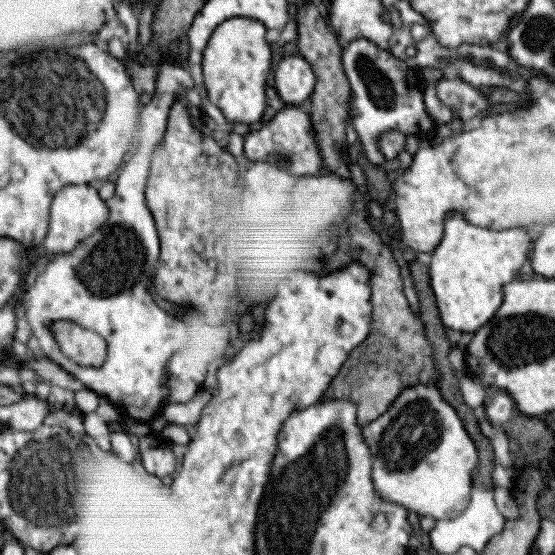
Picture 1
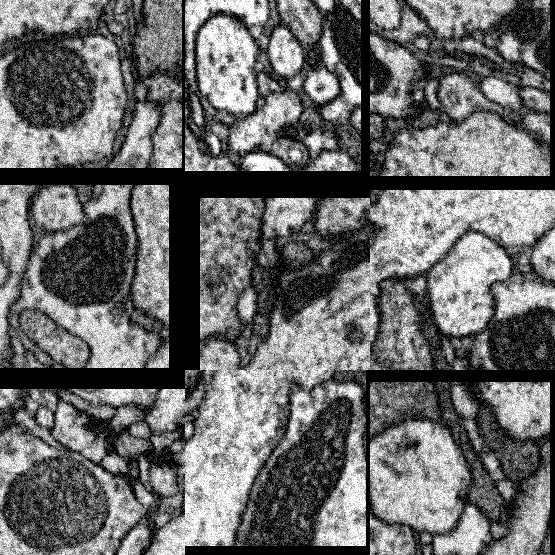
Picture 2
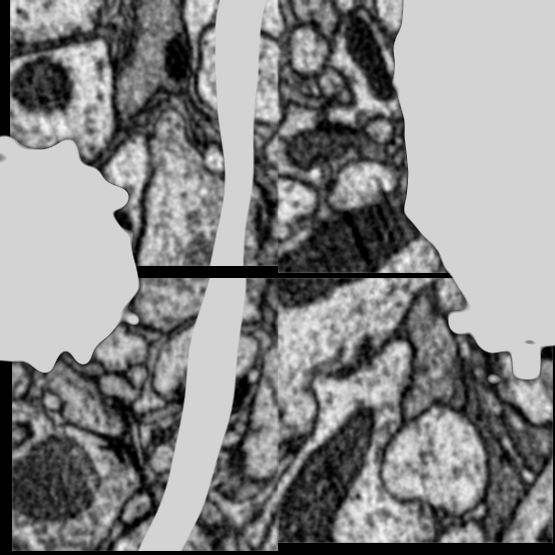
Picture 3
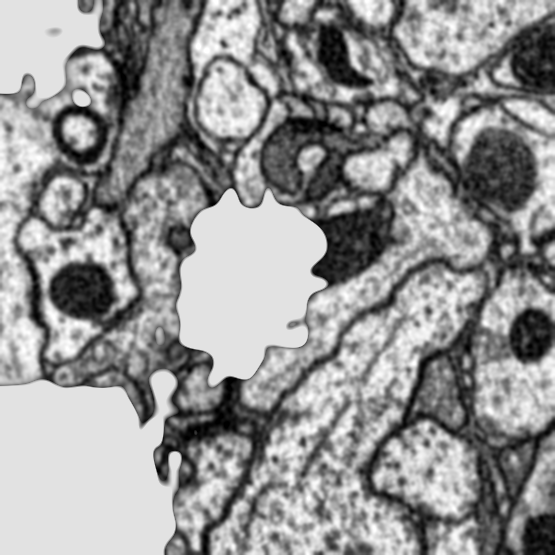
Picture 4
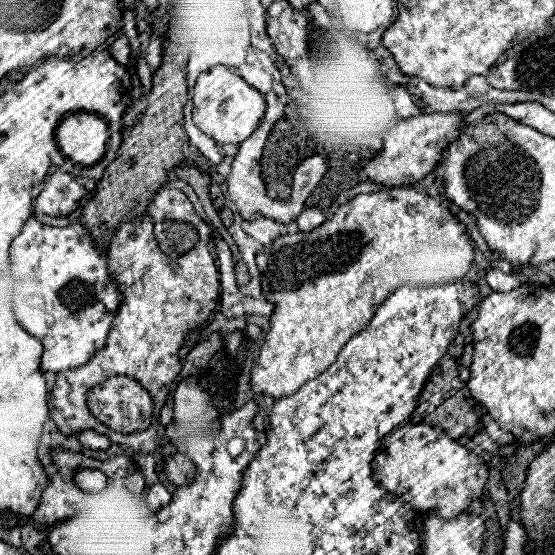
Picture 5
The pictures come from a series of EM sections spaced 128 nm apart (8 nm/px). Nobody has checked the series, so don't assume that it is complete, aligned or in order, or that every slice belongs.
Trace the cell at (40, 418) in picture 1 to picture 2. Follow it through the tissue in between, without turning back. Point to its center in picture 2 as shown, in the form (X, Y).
(76, 432)

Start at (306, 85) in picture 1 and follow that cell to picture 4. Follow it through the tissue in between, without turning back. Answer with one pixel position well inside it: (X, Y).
(296, 11)

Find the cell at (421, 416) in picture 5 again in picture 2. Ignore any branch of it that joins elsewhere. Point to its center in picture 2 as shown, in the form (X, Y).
(403, 355)

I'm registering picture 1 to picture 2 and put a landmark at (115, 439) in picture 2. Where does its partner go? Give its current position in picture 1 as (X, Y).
(116, 421)

